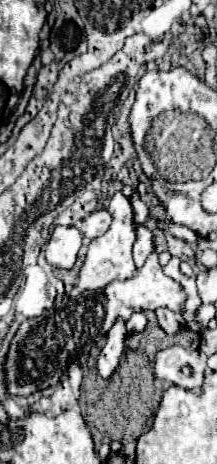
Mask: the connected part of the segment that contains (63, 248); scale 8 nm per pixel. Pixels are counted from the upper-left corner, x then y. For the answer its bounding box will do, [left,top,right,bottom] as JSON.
[45,226,81,270]

